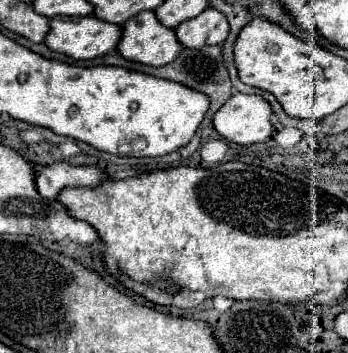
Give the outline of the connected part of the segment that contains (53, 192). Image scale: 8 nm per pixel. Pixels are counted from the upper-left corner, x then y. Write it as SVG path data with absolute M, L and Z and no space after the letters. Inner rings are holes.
M54 163L38 167L36 187L44 199L56 199L62 189L68 187L96 187L102 185L108 177L98 167L74 167L68 163Z

